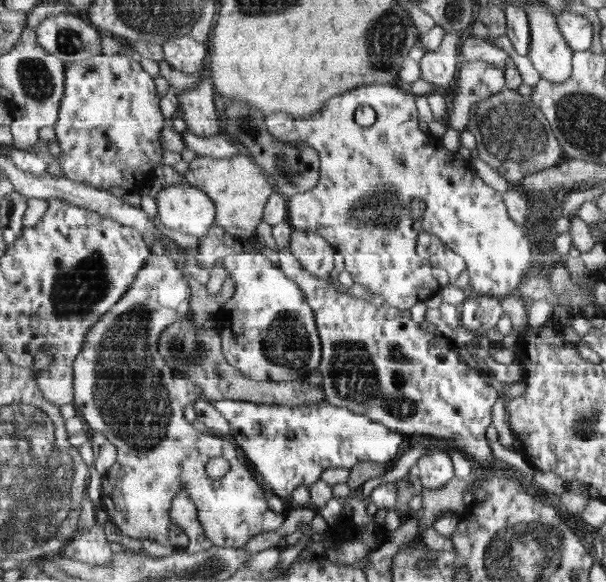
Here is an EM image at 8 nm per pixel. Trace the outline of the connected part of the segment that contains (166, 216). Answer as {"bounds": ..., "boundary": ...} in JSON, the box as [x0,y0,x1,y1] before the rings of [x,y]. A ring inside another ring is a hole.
{"bounds":[155,181,216,239],"boundary":[[[188,181],[163,189],[155,201],[161,223],[177,232],[203,239],[216,223],[216,202]]]}

